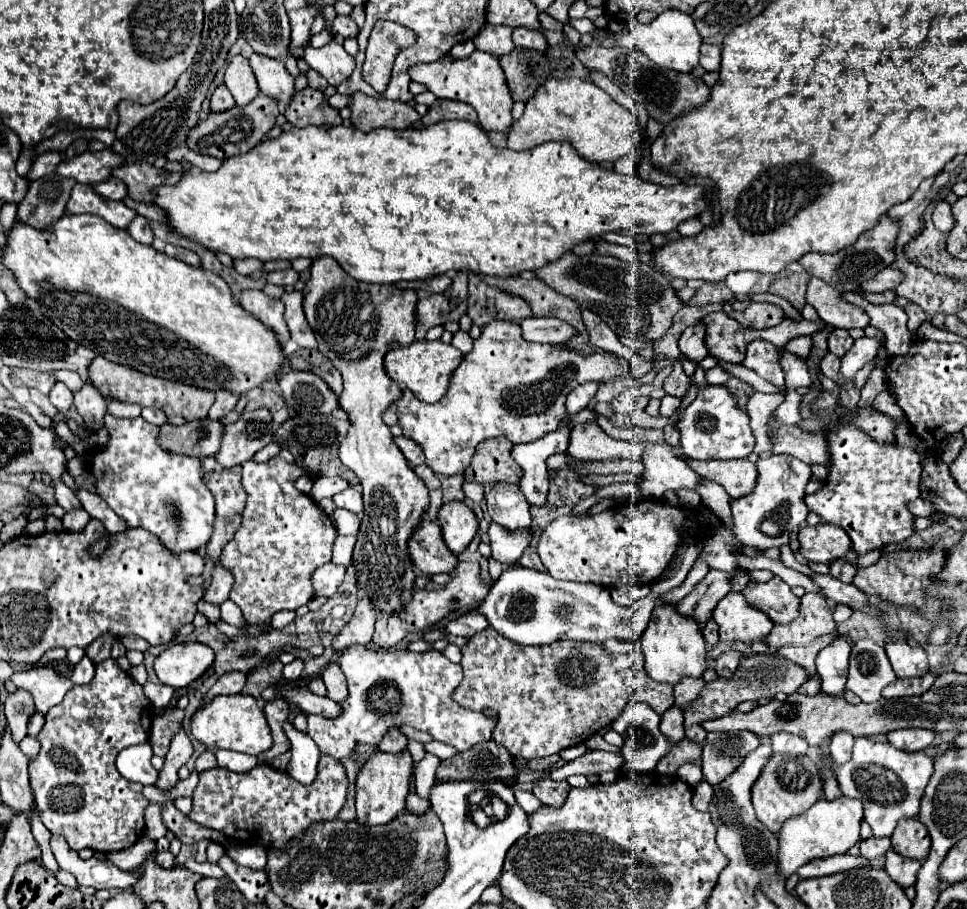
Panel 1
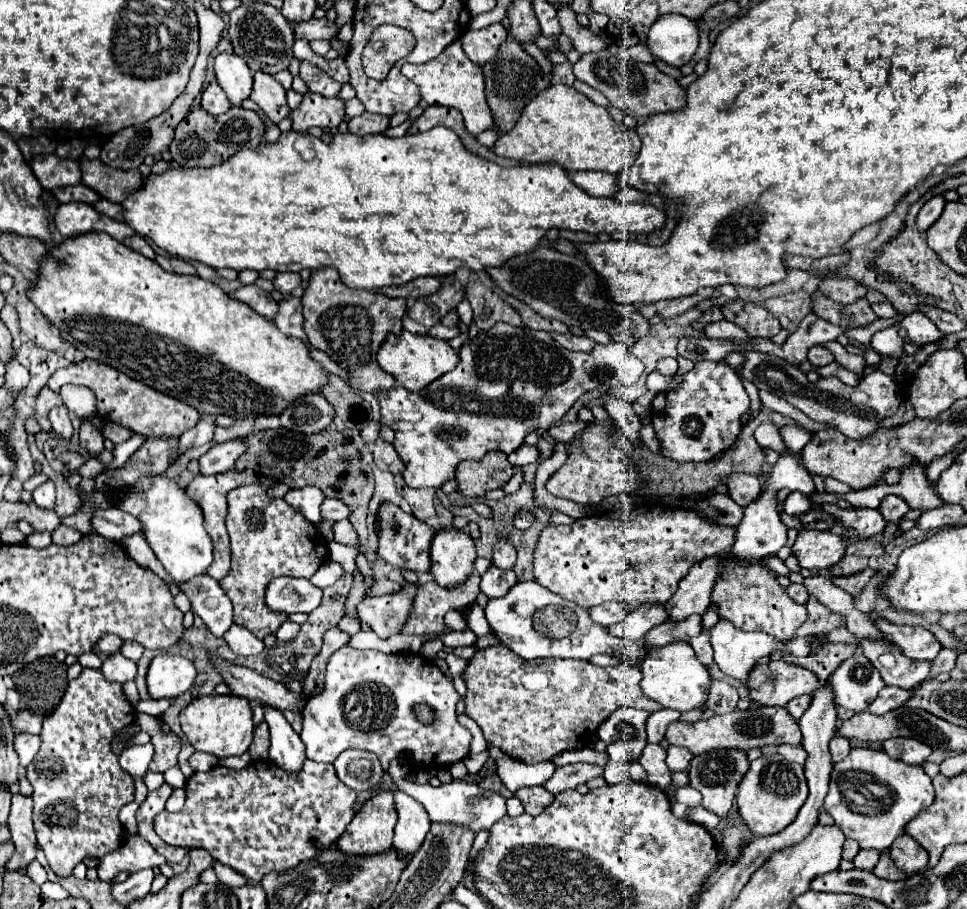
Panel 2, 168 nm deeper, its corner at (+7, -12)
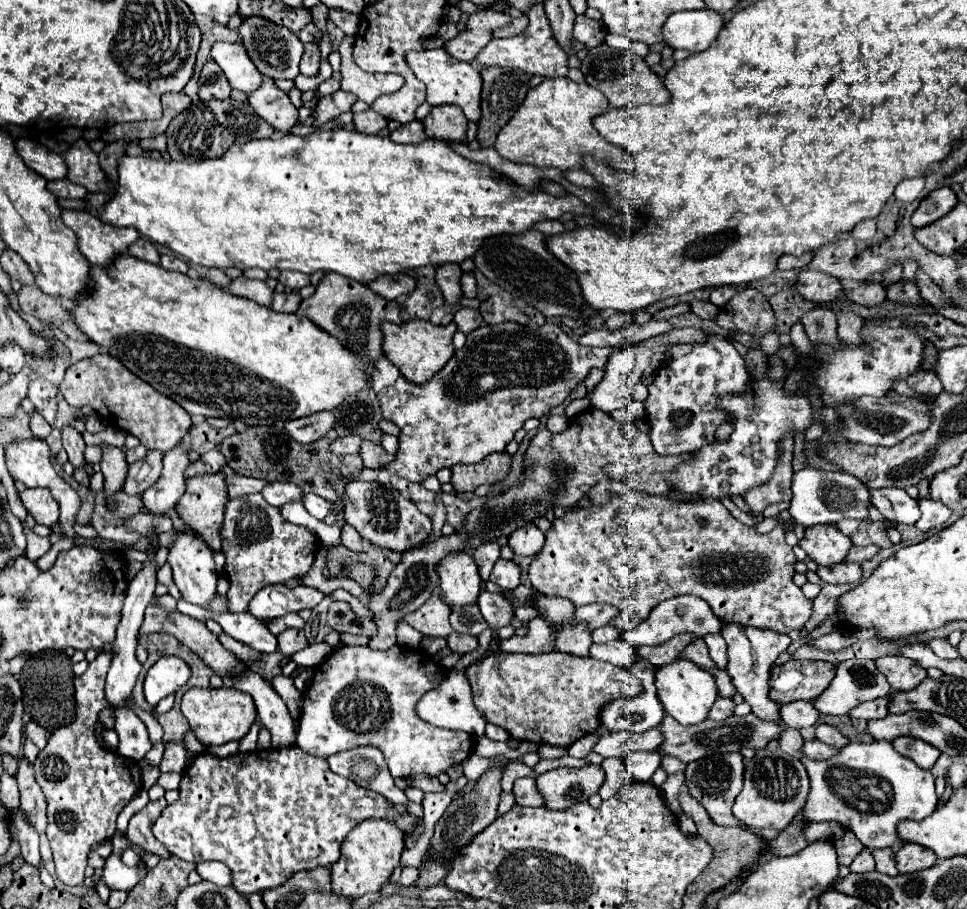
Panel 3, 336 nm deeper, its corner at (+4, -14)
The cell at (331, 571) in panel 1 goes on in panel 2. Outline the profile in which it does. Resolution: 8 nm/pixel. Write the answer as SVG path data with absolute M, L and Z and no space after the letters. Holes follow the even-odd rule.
M274 578L268 588L264 602L272 612L284 612L284 614L294 614L294 612L306 612L310 614L322 598L322 590L316 588L310 580L304 578Z

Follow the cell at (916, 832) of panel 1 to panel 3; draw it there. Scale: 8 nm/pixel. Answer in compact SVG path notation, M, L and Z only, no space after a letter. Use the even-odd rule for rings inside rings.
M905 842L897 850L895 860L897 860L897 870L901 874L907 874L907 872L919 872L919 870L931 868L937 862L937 856L929 848Z

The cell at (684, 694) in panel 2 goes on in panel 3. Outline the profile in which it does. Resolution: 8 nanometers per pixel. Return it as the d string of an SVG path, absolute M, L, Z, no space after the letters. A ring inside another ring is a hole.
M679 658L671 664L665 664L663 668L657 668L655 688L665 712L671 714L679 724L699 724L701 720L705 720L711 704L717 698L717 686L713 674L685 658Z

